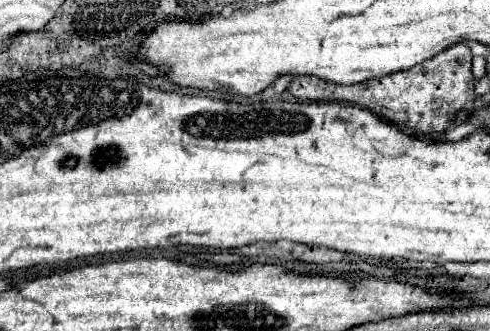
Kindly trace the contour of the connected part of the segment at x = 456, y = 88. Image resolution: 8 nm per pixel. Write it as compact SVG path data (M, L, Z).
M455 43L443 49L439 55L399 73L391 73L381 79L369 79L355 85L335 85L335 83L321 83L321 79L293 79L287 87L295 99L301 101L345 101L359 107L365 107L377 113L381 119L405 127L407 131L417 133L437 133L449 127L455 113L461 111L469 101L473 101L473 73L471 73L471 51L463 43Z

